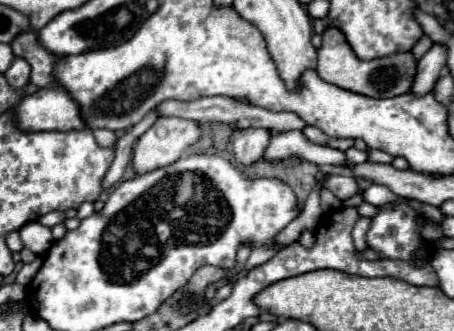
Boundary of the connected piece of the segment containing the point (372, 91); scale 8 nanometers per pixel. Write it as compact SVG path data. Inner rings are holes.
M326 28L322 34L322 46L318 48L318 76L338 88L368 96L368 98L394 98L406 94L412 86L416 70L416 60L410 52L406 54L392 54L390 58L376 58L362 62L352 52L350 44L344 40L344 34L336 28Z

